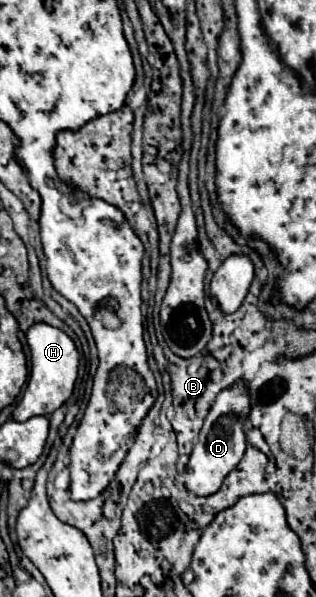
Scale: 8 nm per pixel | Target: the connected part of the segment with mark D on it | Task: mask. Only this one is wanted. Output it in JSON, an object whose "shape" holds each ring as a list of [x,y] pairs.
{"shape":[[[236,383],[236,385],[220,391],[220,395],[216,397],[216,403],[212,405],[212,409],[204,421],[198,443],[194,445],[190,461],[186,465],[184,485],[190,493],[194,493],[198,497],[208,497],[208,495],[216,493],[220,489],[224,477],[240,463],[240,459],[246,451],[246,435],[242,431],[242,423],[246,421],[248,413],[250,413],[250,399],[248,399],[248,391],[244,389],[242,383]]]}

